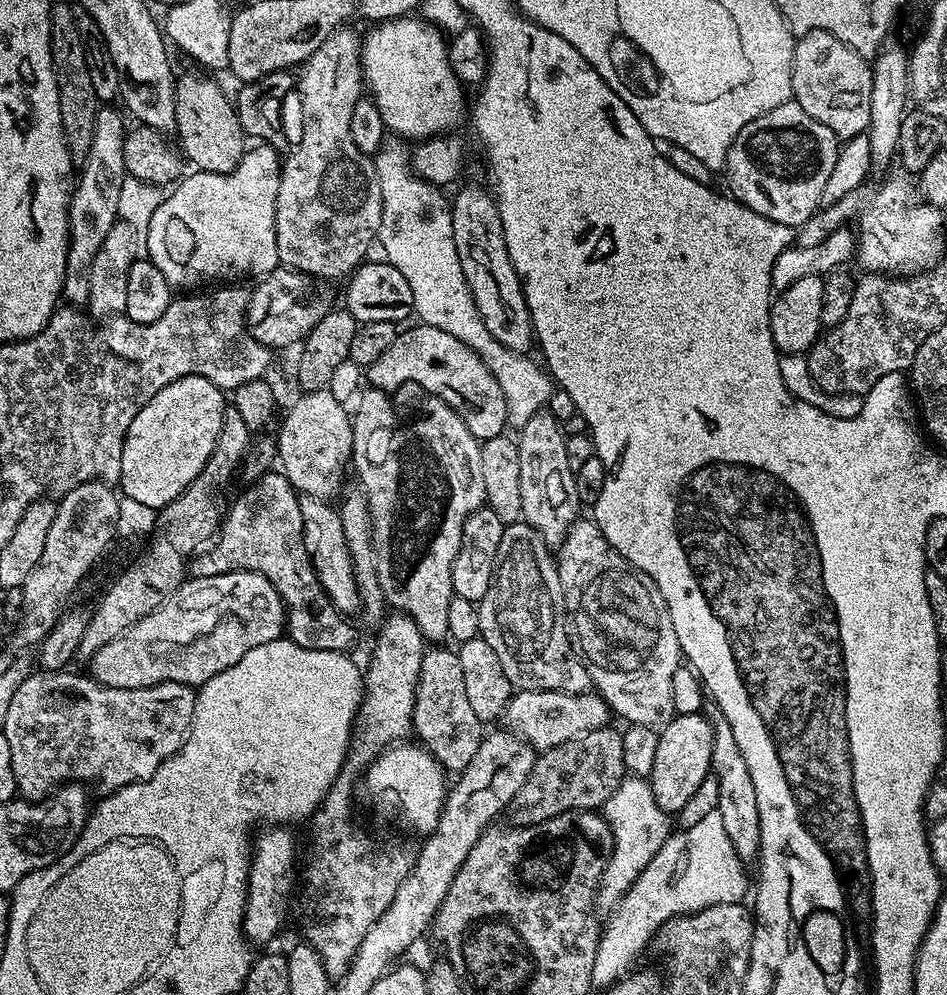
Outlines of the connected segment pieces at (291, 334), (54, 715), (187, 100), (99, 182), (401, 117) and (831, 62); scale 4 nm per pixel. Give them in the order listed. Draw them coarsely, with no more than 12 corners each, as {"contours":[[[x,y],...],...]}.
{"contours":[[[281,266],[251,289],[246,319],[270,350],[299,345],[330,304]],[[33,671],[6,726],[19,795],[107,794],[184,745],[197,689]],[[181,73],[176,136],[197,171],[230,173],[246,151],[233,101]],[[99,109],[68,202],[62,296],[87,301],[94,257],[118,219],[126,123]],[[412,14],[369,28],[360,66],[389,133],[465,123],[441,29]],[[834,34],[799,37],[794,102],[863,137],[872,64]]]}

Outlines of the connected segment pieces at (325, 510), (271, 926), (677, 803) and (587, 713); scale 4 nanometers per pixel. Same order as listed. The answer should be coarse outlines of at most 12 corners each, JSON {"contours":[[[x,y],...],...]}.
{"contours":[[[301,495],[302,538],[337,612],[357,611],[339,511]],[[287,827],[254,840],[244,934],[259,946],[284,924],[296,844]],[[695,712],[659,729],[654,802],[675,814],[712,770],[712,724]],[[517,691],[502,720],[533,749],[609,723],[595,691]]]}

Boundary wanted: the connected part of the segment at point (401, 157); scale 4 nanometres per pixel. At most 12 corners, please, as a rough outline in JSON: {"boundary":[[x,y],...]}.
{"boundary":[[392,138],[374,156],[378,244],[419,323],[454,334],[494,374],[508,428],[554,381],[506,350],[468,289],[449,197]]}

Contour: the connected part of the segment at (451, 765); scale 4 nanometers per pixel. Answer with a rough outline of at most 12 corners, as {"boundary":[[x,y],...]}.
{"boundary":[[424,653],[412,726],[445,773],[470,766],[486,728],[459,655]]}

